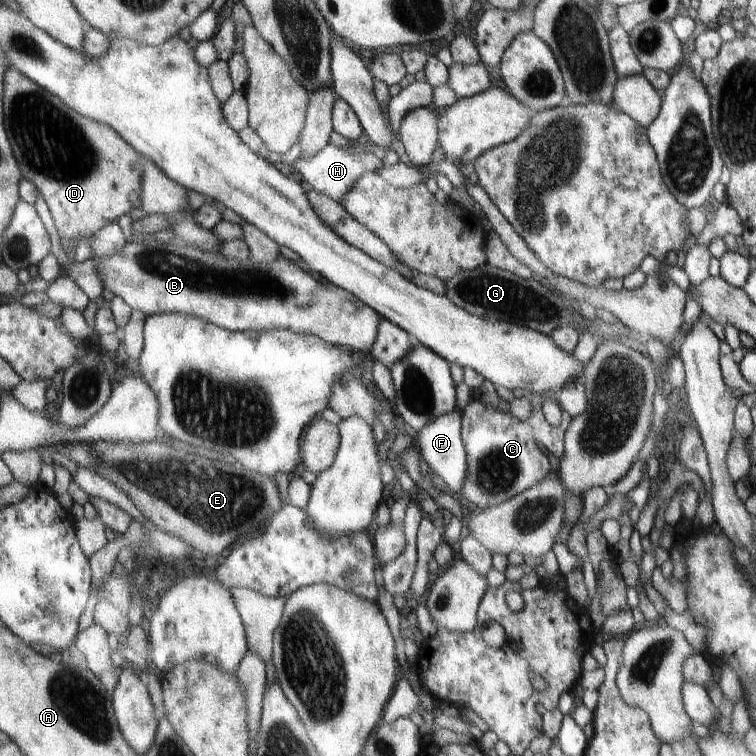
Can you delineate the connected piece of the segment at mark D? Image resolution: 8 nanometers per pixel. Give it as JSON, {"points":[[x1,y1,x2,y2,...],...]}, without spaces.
{"points":[[7,68,5,88,7,88,5,96,7,132,11,132,11,144,15,144,15,156,19,156,19,164,23,164,19,168,23,168,24,178,31,180,44,196,64,250,76,247,79,239,89,241,107,224,119,222,123,214,129,215,135,208,141,209,141,196,143,196,143,164,139,160,141,155,110,125,82,116,61,98,50,94,15,68]]}

